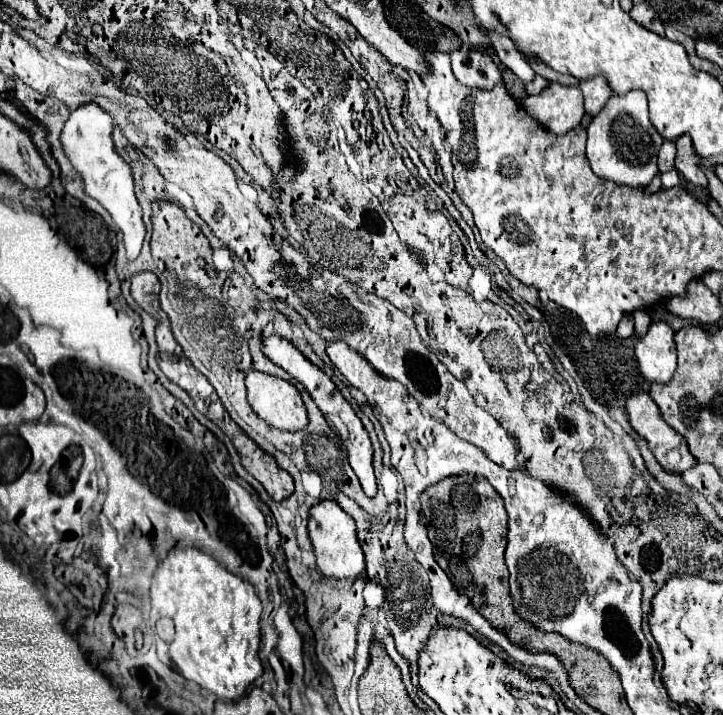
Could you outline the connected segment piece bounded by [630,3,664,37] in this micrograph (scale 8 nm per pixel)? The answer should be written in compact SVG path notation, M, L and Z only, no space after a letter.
M638 5L638 7L632 7L632 11L630 11L630 17L636 21L636 23L640 23L642 27L646 27L646 29L650 29L650 31L654 31L656 35L660 35L660 37L664 37L664 29L662 29L662 21L658 19L658 15L656 15L656 11L650 7L650 5Z

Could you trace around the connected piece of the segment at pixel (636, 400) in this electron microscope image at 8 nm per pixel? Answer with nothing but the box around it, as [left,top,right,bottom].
[626,393,684,471]

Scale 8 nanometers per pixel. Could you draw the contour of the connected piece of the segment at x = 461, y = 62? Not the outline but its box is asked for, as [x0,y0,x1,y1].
[452,51,502,89]

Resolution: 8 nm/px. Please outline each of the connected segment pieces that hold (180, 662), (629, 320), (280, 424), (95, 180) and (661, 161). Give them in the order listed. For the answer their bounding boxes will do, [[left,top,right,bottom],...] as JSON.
[[148,547,262,699],[618,315,634,339],[246,371,308,431],[62,103,146,259],[658,141,676,173]]

